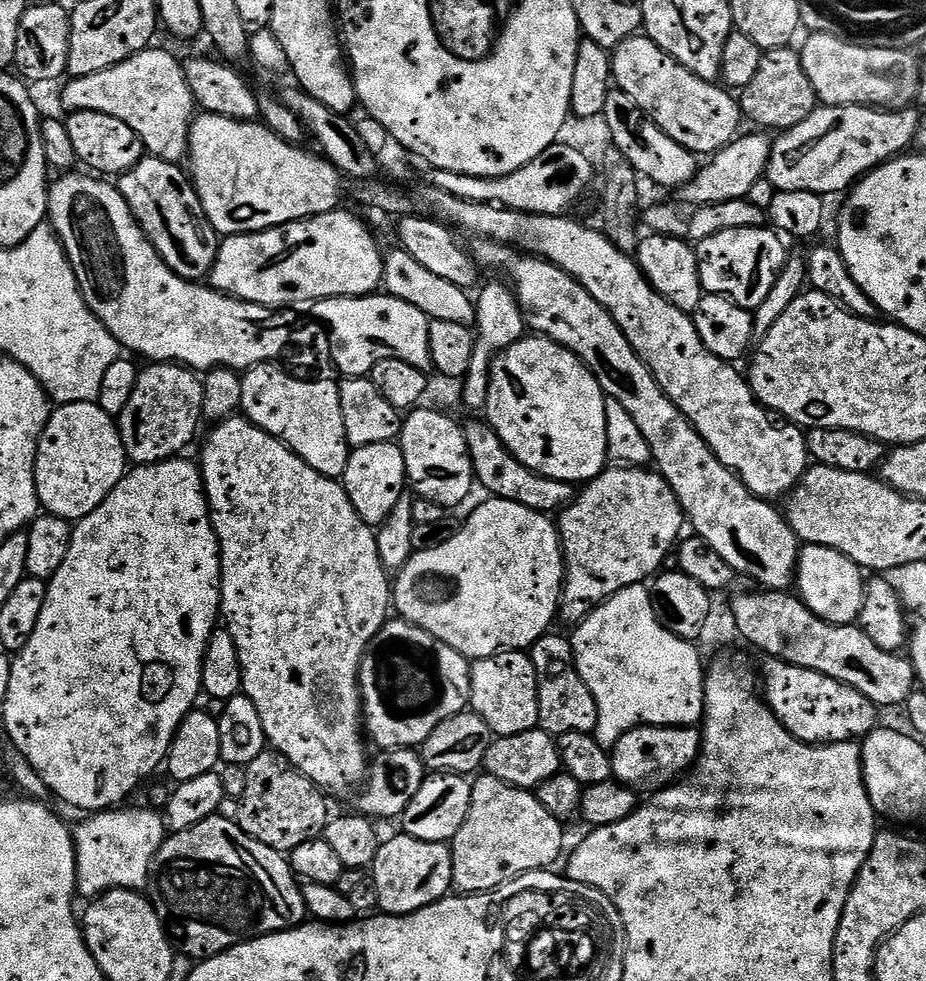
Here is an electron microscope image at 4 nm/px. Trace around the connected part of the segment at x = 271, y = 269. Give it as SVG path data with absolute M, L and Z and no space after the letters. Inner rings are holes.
M337 210L321 216L310 216L307 220L296 220L292 224L283 224L277 228L267 228L265 232L249 232L247 236L226 236L220 241L220 249L210 273L211 287L225 296L234 296L251 304L264 304L273 310L280 310L283 304L304 304L318 300L329 300L331 296L366 296L375 293L381 287L384 278L385 253L380 252L380 244L372 237L372 232L352 212Z

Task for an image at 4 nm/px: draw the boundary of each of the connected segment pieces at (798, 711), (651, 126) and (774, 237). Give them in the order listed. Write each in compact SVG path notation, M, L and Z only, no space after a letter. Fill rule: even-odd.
M768 658L763 661L764 680L762 676L762 696L773 714L803 742L803 744L847 744L849 742L863 741L864 737L876 731L878 721L876 712L878 705L870 702L866 694L854 690L854 686L846 686L846 682L838 682L826 674L818 674L809 668L788 664L785 660Z
M614 90L606 98L603 116L613 134L613 145L629 159L639 175L646 181L653 180L664 188L683 189L697 174L697 157L682 147L674 138L667 136L662 129L630 98L630 94Z
M767 227L722 230L722 234L699 241L695 250L698 274L705 293L728 296L738 306L749 310L762 306L770 290L774 290L774 282L778 282L778 274L790 255L789 249L784 249L783 242L775 231Z

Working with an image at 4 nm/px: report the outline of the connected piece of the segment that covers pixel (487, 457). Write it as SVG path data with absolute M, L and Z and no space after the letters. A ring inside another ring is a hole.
M487 422L465 423L463 429L468 449L472 455L472 471L475 479L479 487L481 484L488 491L489 497L518 502L518 506L526 506L530 510L545 514L559 513L577 499L578 492L573 485L564 480L546 478L542 474L530 471L522 462L518 462L518 458L514 458L514 454L505 446L502 438L498 438L491 424Z

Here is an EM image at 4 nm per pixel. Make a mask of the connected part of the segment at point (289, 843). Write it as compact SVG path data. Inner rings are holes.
M266 750L246 766L244 793L238 796L240 813L236 823L247 836L285 854L302 842L323 837L330 819L325 793L302 774L282 753Z

